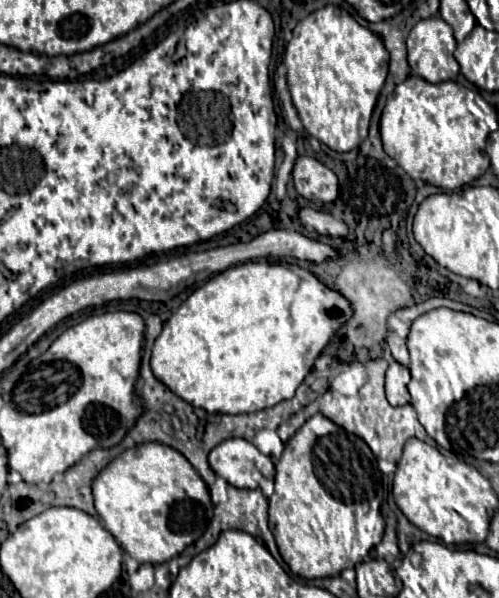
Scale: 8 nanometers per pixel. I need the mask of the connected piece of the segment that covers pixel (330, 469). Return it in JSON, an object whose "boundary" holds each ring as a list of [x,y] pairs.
{"boundary":[[[315,414],[295,432],[289,442],[285,442],[285,450],[275,464],[275,470],[275,489],[273,496],[268,498],[268,520],[271,520],[281,558],[293,574],[307,580],[339,576],[341,570],[353,568],[357,562],[362,562],[373,546],[381,542],[385,529],[380,510],[384,495],[381,483],[375,484],[377,490],[373,499],[353,500],[355,494],[371,494],[371,484],[379,482],[379,476],[371,476],[371,450],[359,436],[345,432],[323,414]]]}

